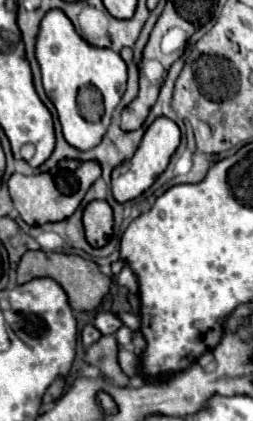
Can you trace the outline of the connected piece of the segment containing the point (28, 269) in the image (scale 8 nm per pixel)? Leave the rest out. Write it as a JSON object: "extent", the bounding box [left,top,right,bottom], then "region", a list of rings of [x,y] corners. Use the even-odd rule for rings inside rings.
{"extent":[16,251,112,311],"region":[[[26,251],[16,269],[16,275],[18,275],[18,283],[26,283],[36,277],[52,277],[68,293],[72,309],[78,309],[78,311],[98,309],[112,285],[112,279],[108,275],[104,275],[94,261],[86,261],[80,255],[66,255],[66,253],[50,253],[48,255],[44,251]]]}

